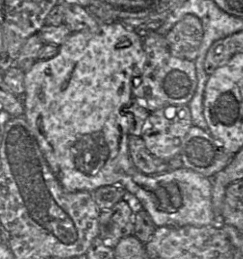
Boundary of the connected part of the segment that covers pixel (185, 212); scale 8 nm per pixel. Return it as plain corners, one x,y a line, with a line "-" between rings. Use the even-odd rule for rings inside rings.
98,23
96,29
83,30
79,32
72,32
67,39
59,46
56,56
47,60
37,60
33,66
25,72
24,87
25,92
22,96
24,103
24,114
26,121
31,127
34,136
37,139
39,147
46,159
53,174
59,181
60,185
66,192
88,191
93,192
97,188
106,185
122,186
127,191
130,199
134,201
135,205
145,210
156,227
162,226
209,226
216,223
216,215
212,206
212,182
211,179
184,167
170,170
155,175
146,175
140,172
129,155
128,141
128,113
126,113
126,106
132,96
133,79
139,76
143,69
145,62
145,53
143,50
143,38
135,30
126,27
121,23
102,24

